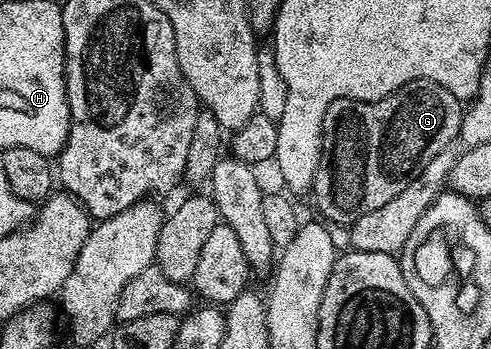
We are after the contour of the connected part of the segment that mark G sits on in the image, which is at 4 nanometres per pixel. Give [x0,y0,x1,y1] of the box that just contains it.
[311,81,462,226]

